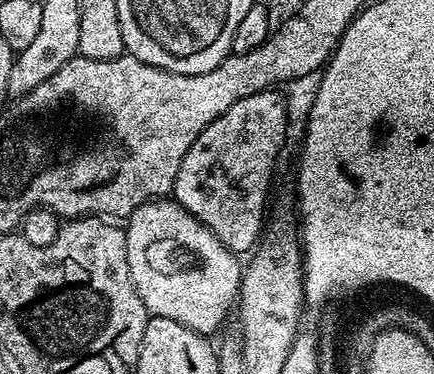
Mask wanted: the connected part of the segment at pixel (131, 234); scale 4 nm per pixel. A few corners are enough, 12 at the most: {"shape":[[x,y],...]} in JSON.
{"shape":[[174,199],[126,218],[152,317],[204,335],[236,308],[240,258]]}

